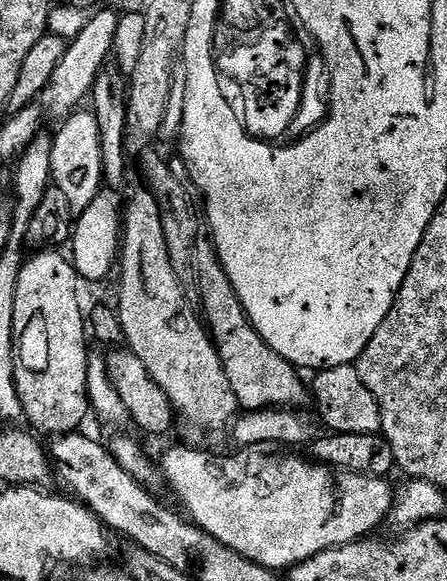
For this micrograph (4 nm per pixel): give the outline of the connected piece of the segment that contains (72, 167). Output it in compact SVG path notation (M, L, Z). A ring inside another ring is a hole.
M81 108L60 123L52 135L51 182L64 203L74 215L81 214L98 198L103 190L103 152L99 149L99 124L88 109Z

